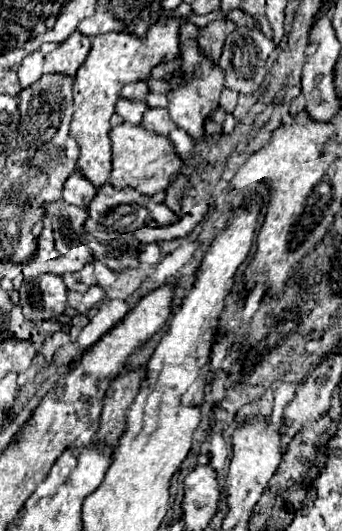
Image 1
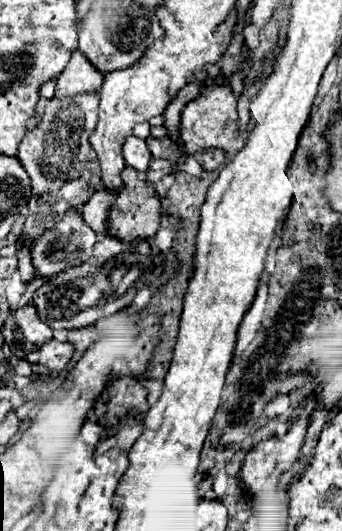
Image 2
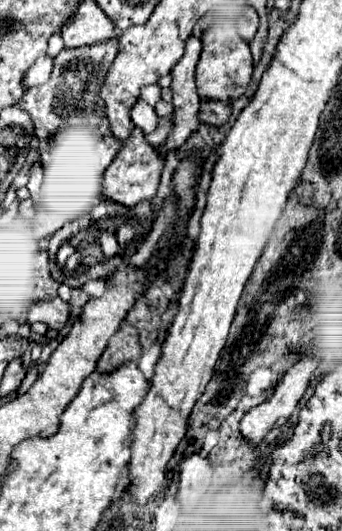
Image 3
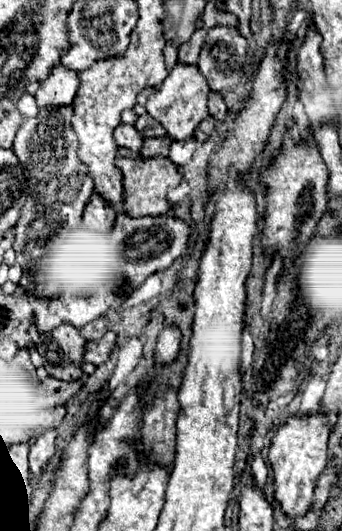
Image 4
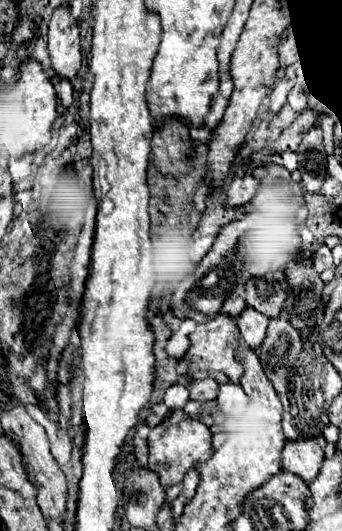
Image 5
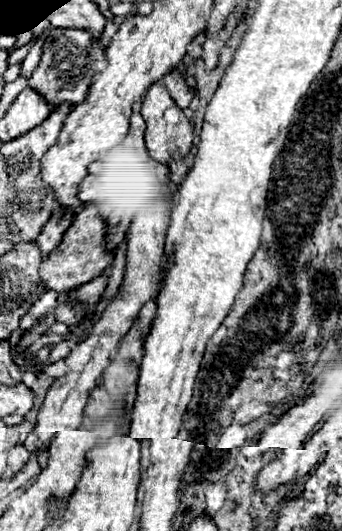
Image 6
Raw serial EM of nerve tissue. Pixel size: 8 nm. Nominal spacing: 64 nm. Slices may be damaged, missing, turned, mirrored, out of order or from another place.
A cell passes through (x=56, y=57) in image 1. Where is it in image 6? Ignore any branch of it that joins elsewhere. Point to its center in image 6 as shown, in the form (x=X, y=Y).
(x=27, y=113)

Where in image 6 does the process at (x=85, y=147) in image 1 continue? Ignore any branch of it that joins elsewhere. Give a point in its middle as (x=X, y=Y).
(x=145, y=50)

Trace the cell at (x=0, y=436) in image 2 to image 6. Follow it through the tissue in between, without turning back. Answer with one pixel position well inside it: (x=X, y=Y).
(x=19, y=458)

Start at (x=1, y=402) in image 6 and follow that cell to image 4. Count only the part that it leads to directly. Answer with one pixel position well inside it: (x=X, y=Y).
(x=98, y=353)

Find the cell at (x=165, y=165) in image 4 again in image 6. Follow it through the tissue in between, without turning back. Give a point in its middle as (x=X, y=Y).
(x=77, y=261)

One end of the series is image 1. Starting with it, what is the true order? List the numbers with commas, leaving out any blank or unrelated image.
1, 4, 5, 2, 3, 6

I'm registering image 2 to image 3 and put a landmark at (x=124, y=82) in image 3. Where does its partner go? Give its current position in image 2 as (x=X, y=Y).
(x=113, y=121)

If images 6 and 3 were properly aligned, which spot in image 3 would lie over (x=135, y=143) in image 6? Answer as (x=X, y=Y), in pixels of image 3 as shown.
(x=182, y=74)

